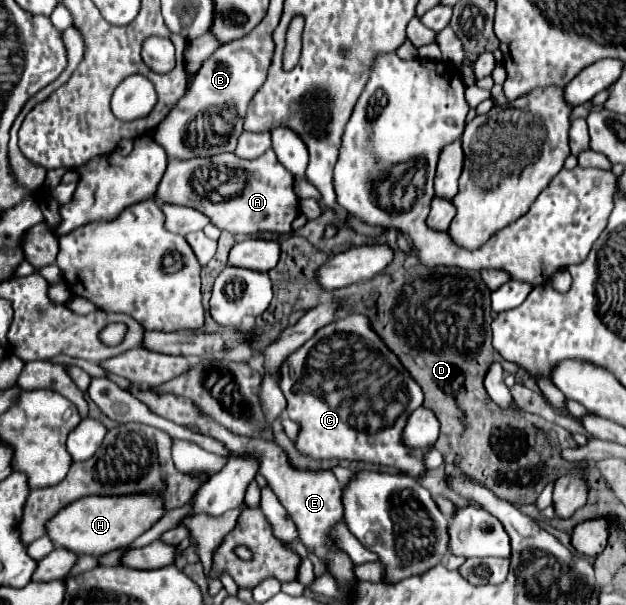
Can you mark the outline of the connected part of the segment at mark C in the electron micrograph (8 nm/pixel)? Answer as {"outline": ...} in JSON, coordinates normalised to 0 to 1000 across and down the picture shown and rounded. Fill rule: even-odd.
{"outline":[[[556,521],[530,531],[527,537],[508,544],[508,550],[502,550],[502,557],[492,560],[489,570],[466,590],[476,593],[460,593],[463,610],[454,610],[450,617],[447,643],[460,663],[457,686],[482,702],[473,726],[473,739],[482,749],[498,752],[502,759],[565,759],[629,772],[665,792],[681,779],[674,755],[687,742],[649,742],[639,729],[655,683],[677,663],[674,643],[668,633],[661,633],[655,617],[642,610],[642,600],[629,593],[629,583],[610,570],[604,554],[591,544],[591,531],[585,531],[585,524]]]}

